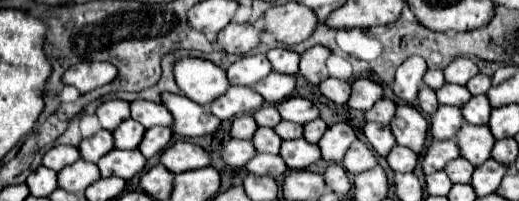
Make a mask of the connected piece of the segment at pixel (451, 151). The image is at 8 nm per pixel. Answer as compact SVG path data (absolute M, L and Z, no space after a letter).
M433 140L425 158L423 158L423 172L433 174L435 170L443 170L443 166L459 156L459 146L455 146L455 140Z

